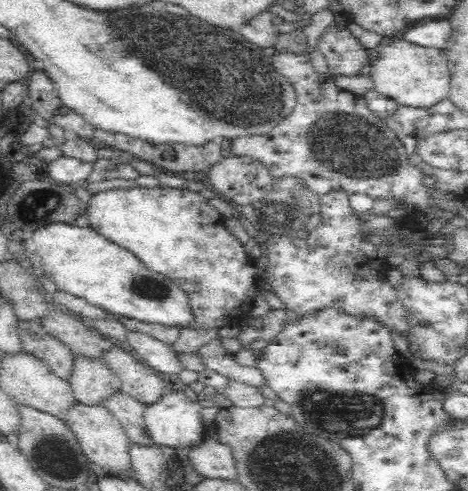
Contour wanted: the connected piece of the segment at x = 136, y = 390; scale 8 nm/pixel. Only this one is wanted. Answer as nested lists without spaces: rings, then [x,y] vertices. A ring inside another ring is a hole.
[[[119,345],[103,351],[100,358],[119,377],[120,391],[145,405],[155,402],[171,382],[154,373],[130,349]]]

